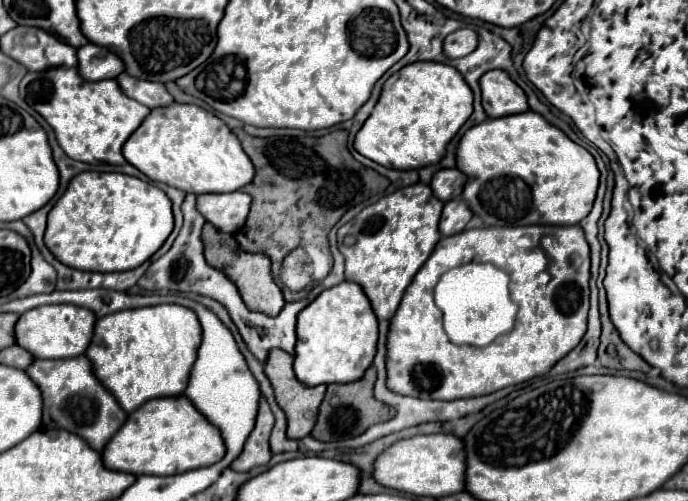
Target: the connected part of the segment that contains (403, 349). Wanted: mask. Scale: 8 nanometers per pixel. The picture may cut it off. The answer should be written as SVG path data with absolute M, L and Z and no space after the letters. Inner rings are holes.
M485 226L485 228L473 228L473 230L465 230L465 232L459 232L455 236L447 236L447 238L441 238L433 250L433 254L429 256L429 260L421 266L421 270L417 272L417 276L413 278L411 286L405 290L405 296L391 320L391 326L389 326L389 338L387 338L387 384L389 388L393 388L393 392L397 394L405 394L405 396L413 396L413 398L425 398L425 400L457 400L457 398L471 398L471 396L483 396L483 394L491 394L491 392L497 392L501 388L507 388L507 386L513 386L513 384L521 384L529 378L535 378L535 376L541 376L541 374L547 374L555 362L559 362L563 356L567 356L579 342L581 342L581 336L585 334L585 328L587 328L587 310L589 310L589 244L585 240L585 234L581 232L581 226L499 226L499 228L491 228L491 226ZM467 262L489 262L489 264L495 264L497 268L505 270L511 278L511 298L519 304L519 312L517 312L517 320L515 320L515 326L509 334L505 336L499 336L495 342L491 342L489 346L485 348L477 348L477 346L459 346L459 344L453 344L447 334L445 334L445 326L443 326L443 320L441 320L441 310L435 306L435 286L439 282L439 278L455 268L455 266L463 266Z

